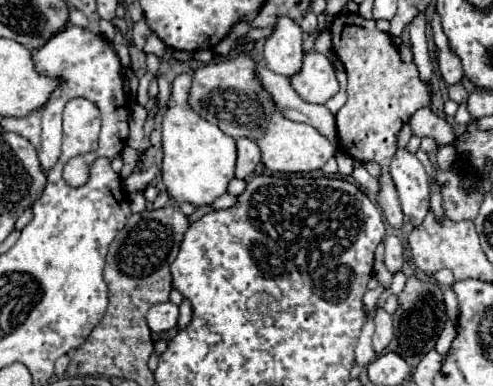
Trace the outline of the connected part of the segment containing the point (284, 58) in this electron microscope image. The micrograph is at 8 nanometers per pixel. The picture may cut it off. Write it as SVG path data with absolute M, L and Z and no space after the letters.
M277 17L273 33L265 39L265 65L267 69L285 77L295 75L303 61L301 27L291 17Z

